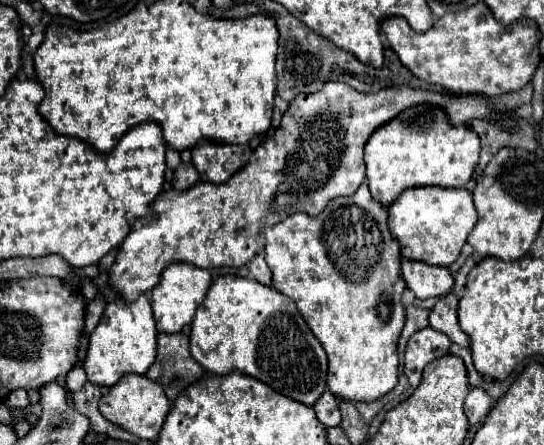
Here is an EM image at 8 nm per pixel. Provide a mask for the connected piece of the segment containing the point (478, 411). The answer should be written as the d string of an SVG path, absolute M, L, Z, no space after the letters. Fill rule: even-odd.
M472 387L470 393L466 395L466 401L464 401L464 411L466 411L466 417L472 425L478 425L486 419L486 415L490 413L492 409L492 399L488 397L488 393L484 389L478 389L478 387Z

